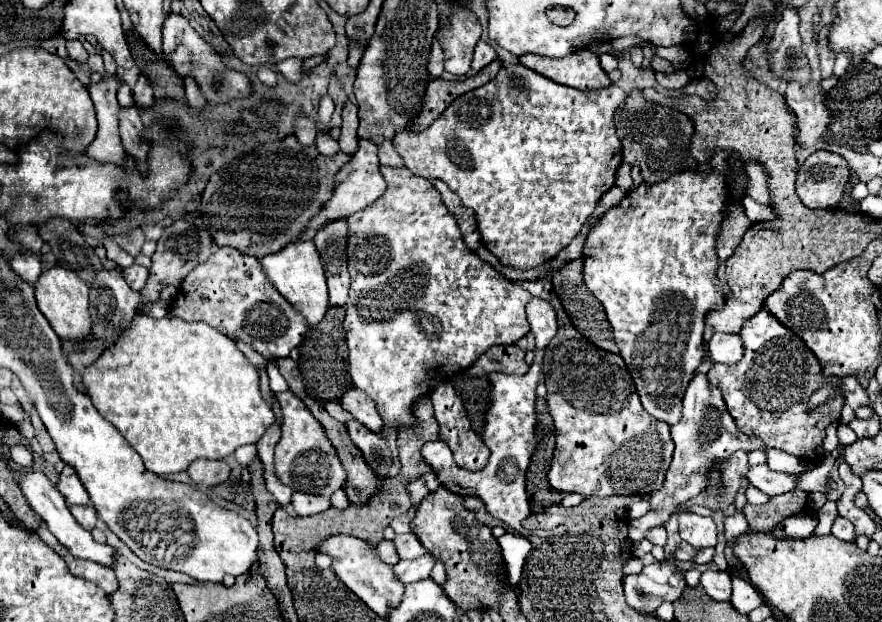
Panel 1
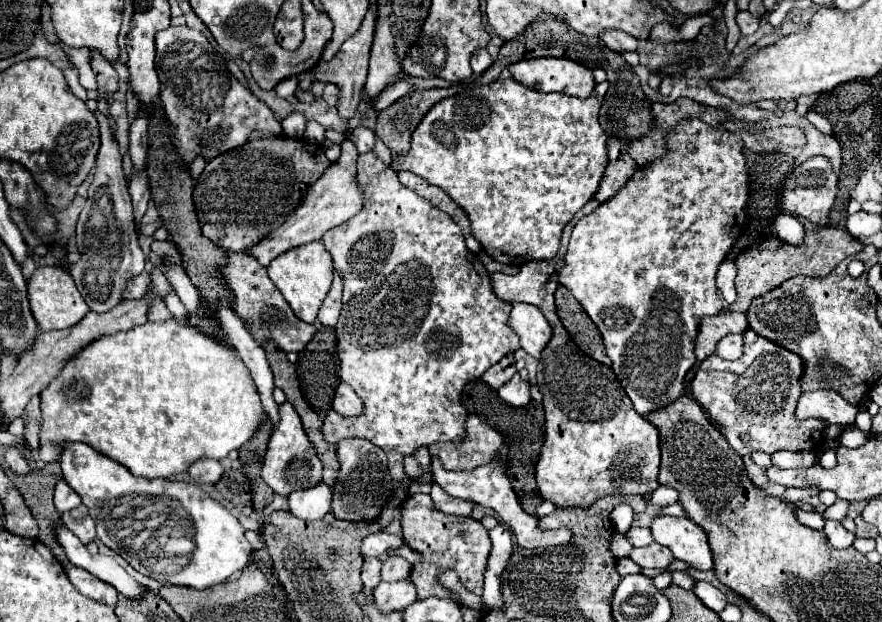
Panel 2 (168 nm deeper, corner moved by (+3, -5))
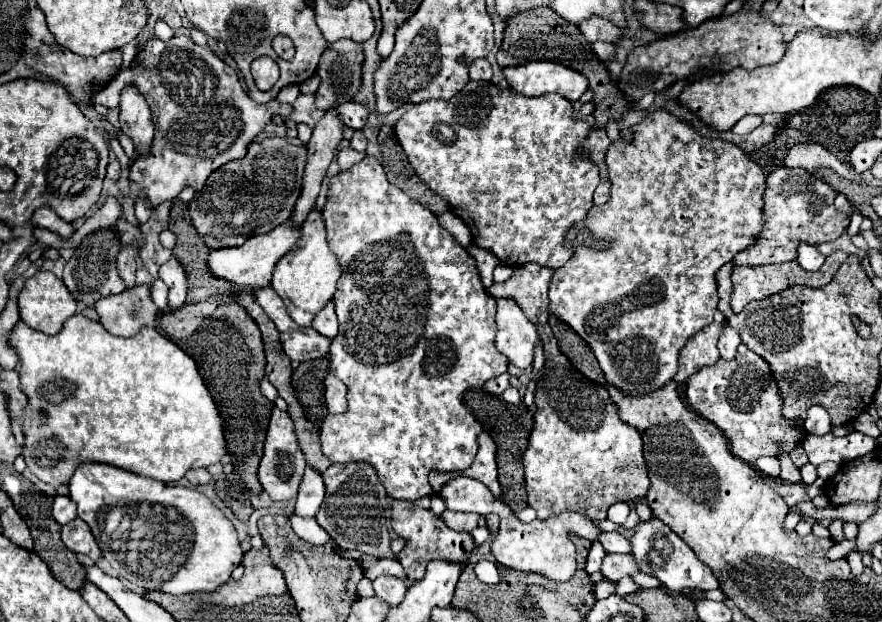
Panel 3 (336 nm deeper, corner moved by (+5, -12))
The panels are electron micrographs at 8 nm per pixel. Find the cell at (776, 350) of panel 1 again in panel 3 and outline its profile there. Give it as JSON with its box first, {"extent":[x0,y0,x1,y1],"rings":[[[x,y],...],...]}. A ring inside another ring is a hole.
{"extent":[687,344,805,464],"rings":[[[745,344],[733,360],[719,360],[713,366],[701,368],[687,382],[689,408],[715,424],[729,442],[731,452],[747,464],[755,464],[759,456],[775,456],[777,444],[783,444],[785,452],[793,450],[805,436],[801,422],[781,416],[781,398],[775,380],[771,378],[769,364],[763,362]]]}

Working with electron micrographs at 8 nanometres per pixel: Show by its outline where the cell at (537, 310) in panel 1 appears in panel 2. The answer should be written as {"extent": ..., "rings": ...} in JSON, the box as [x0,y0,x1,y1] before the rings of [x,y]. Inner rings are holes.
{"extent":[509,303,551,359],"rings":[[[513,303],[509,325],[521,337],[521,347],[535,359],[551,339],[551,325],[545,319],[543,311],[529,303]]]}

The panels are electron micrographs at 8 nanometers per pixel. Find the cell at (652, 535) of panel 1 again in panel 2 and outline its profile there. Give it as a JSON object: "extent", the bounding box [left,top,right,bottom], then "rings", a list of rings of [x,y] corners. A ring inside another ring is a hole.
{"extent":[625,527,653,547],"rings":[[[631,527],[625,537],[629,539],[629,543],[631,543],[633,547],[647,547],[649,543],[653,543],[651,531],[649,531],[649,529],[641,529],[641,527]]]}

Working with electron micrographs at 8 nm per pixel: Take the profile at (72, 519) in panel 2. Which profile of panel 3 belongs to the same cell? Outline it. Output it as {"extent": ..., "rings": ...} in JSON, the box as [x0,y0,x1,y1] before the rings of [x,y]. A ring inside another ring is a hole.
{"extent":[61,518,101,562],"rings":[[[77,518],[75,522],[69,522],[61,528],[61,540],[75,554],[79,554],[79,552],[87,554],[93,562],[97,562],[101,558],[101,550],[97,546],[89,526],[81,518]]]}

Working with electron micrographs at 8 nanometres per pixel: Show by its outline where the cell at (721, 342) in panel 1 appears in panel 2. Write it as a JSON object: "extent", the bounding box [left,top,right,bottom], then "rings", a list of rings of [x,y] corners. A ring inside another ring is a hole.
{"extent":[715,335,743,361],"rings":[[[725,335],[715,347],[715,355],[727,361],[737,361],[741,353],[743,353],[743,335]]]}

